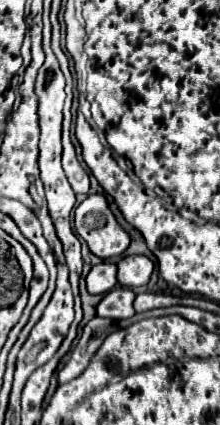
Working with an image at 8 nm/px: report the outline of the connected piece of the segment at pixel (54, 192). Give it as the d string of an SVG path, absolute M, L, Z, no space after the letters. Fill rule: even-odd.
M45 21L43 27L43 51L47 53L45 63L41 65L35 81L35 95L39 97L39 127L41 127L41 139L39 139L39 169L41 169L41 181L45 185L45 197L49 205L49 213L71 213L75 205L75 193L63 173L61 167L61 155L63 155L63 145L61 145L61 121L63 121L63 101L65 101L65 77L59 69L59 61L53 55L51 47L51 23Z

